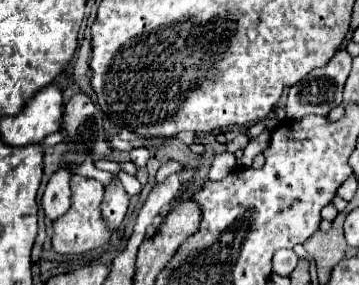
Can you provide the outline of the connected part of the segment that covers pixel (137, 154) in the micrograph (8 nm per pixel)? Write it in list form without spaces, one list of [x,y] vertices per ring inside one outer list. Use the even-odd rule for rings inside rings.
[[[136,147],[130,151],[130,161],[136,165],[136,167],[146,167],[148,163],[148,149],[146,147]]]

